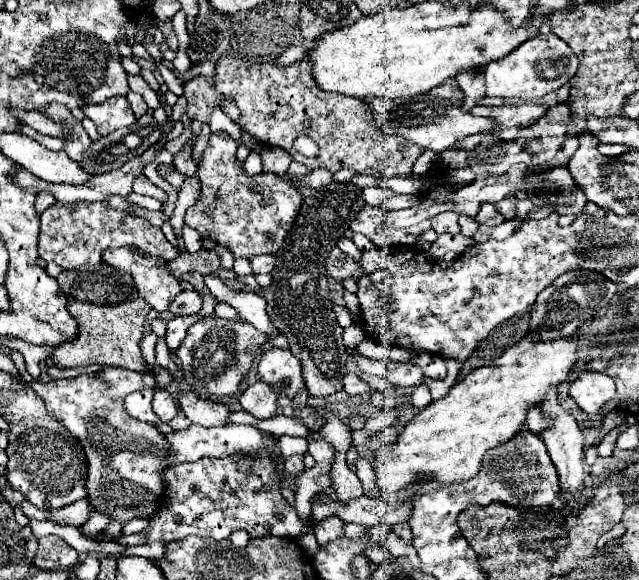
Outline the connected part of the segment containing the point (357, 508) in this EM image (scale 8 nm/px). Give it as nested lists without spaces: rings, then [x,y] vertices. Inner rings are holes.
[[[366,495],[350,501],[348,505],[342,505],[340,501],[336,503],[318,503],[314,505],[314,519],[324,521],[326,517],[340,517],[342,521],[352,521],[364,527],[372,527],[382,523],[386,517],[386,503],[382,499],[368,499]]]

